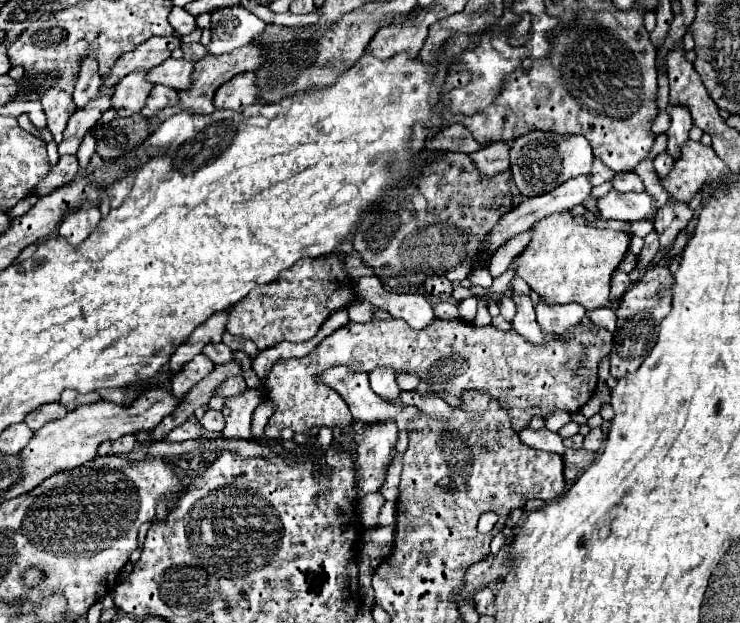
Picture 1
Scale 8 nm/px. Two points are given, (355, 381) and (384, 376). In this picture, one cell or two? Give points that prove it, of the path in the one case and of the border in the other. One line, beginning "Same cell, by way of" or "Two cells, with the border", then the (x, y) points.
Two cells, with the border (331, 368), (343, 365), (351, 367), (356, 371), (368, 372), (371, 390), (374, 390), (375, 394), (386, 399), (386, 401), (396, 402)

